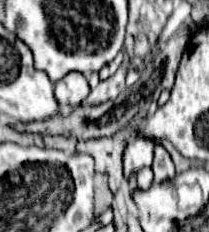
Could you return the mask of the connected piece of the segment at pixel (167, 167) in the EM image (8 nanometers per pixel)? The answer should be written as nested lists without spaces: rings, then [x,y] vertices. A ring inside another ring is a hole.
[[[155,143],[155,149],[153,149],[153,165],[151,165],[151,169],[155,173],[155,181],[157,183],[161,183],[165,179],[171,179],[175,175],[175,167],[173,167],[171,155],[159,143]]]

